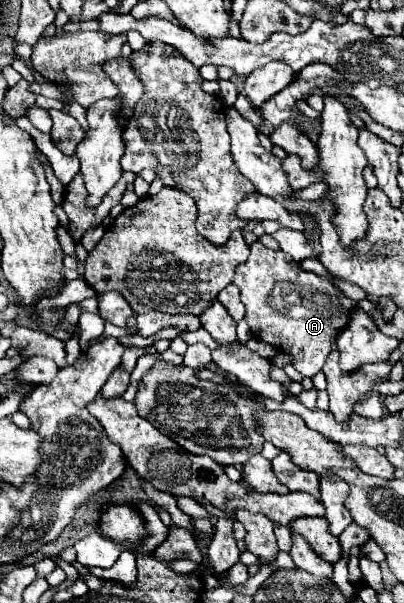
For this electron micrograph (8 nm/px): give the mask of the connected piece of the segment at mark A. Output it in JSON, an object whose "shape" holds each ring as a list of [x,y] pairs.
{"shape":[[[259,241],[251,245],[249,259],[235,269],[233,285],[239,287],[247,309],[245,321],[251,327],[251,335],[279,351],[283,351],[285,343],[285,351],[293,355],[293,367],[303,377],[313,377],[321,371],[335,339],[349,323],[351,311],[359,307],[331,281],[301,269],[287,253],[273,251]]]}

